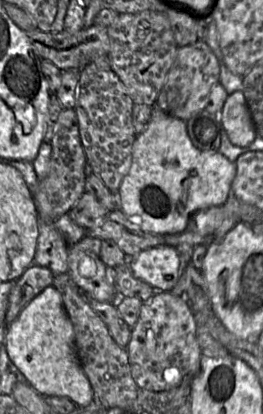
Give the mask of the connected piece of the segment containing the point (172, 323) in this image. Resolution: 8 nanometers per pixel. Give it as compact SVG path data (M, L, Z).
M155 292L149 300L143 302L126 347L131 374L139 388L159 392L178 386L183 379L192 381L200 371L202 357L202 350L196 338L196 328L194 313L183 297L172 295L170 292Z

